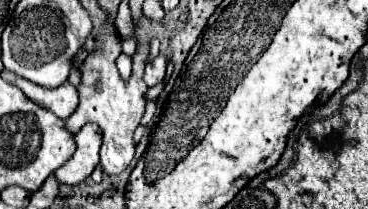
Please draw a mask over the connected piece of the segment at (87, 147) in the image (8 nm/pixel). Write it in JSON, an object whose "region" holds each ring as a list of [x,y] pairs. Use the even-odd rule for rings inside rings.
{"region":[[[85,124],[79,134],[75,134],[77,150],[75,154],[55,172],[61,184],[81,184],[99,164],[101,130],[97,124]]]}

